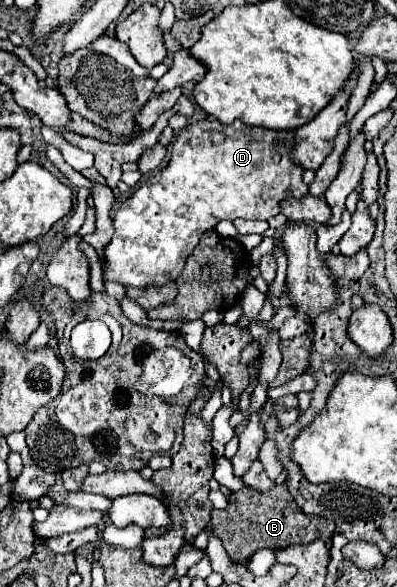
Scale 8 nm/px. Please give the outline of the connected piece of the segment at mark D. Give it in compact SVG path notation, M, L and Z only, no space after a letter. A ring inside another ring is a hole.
M206 118L180 130L172 144L172 158L166 170L154 174L152 182L140 184L114 212L114 236L104 248L104 280L114 280L134 288L170 284L182 272L184 262L198 244L200 236L214 228L220 220L268 220L280 212L280 202L284 198L302 198L306 194L306 184L302 182L302 170L290 162L292 146L294 132L262 130L246 126L240 120L224 126L216 118ZM210 130L226 132L226 140L214 146Z

